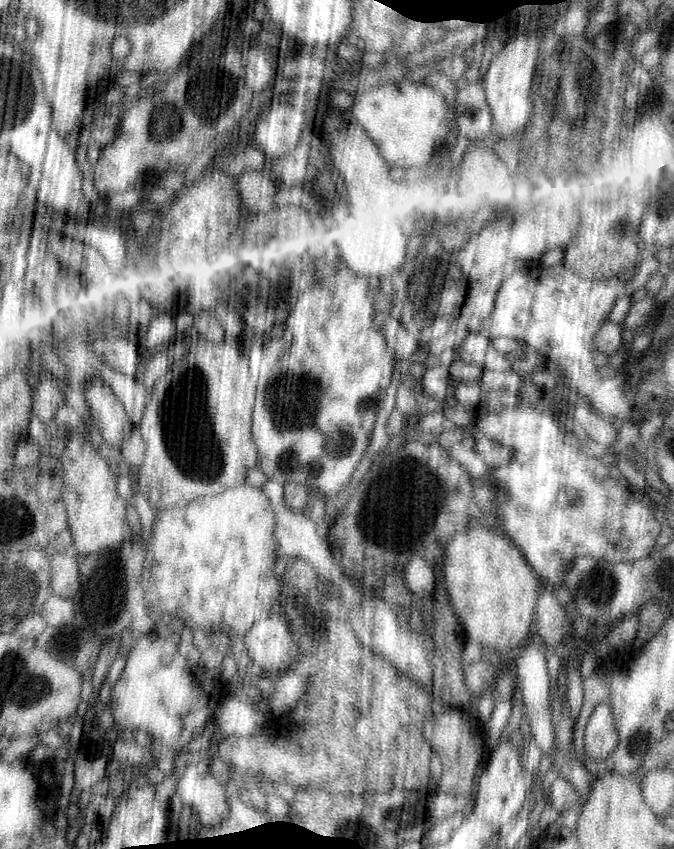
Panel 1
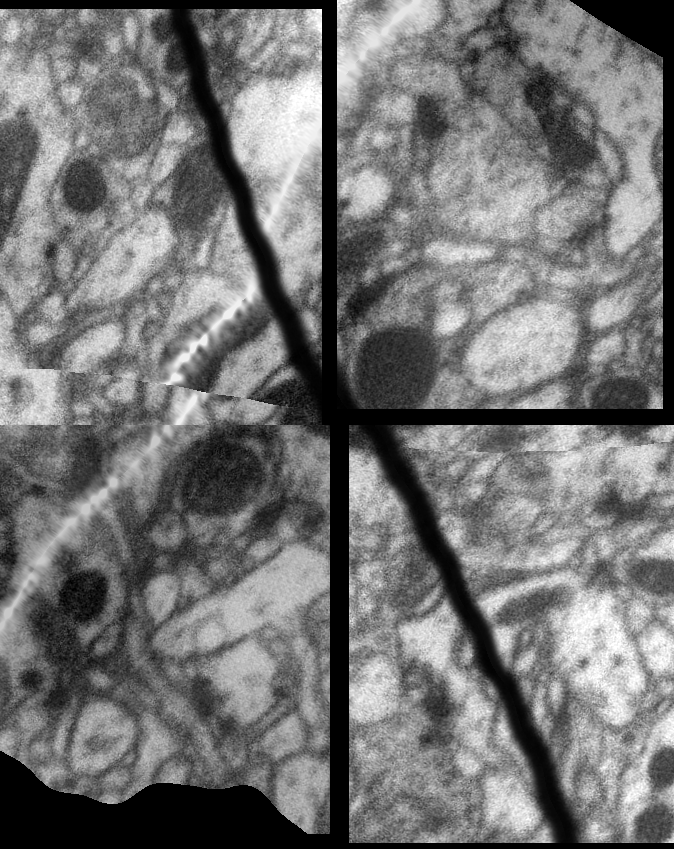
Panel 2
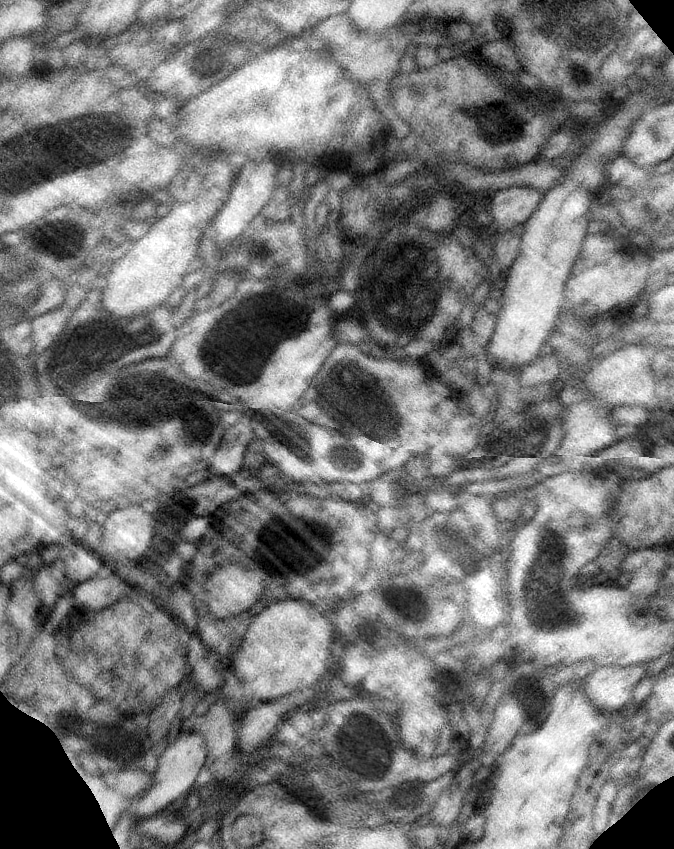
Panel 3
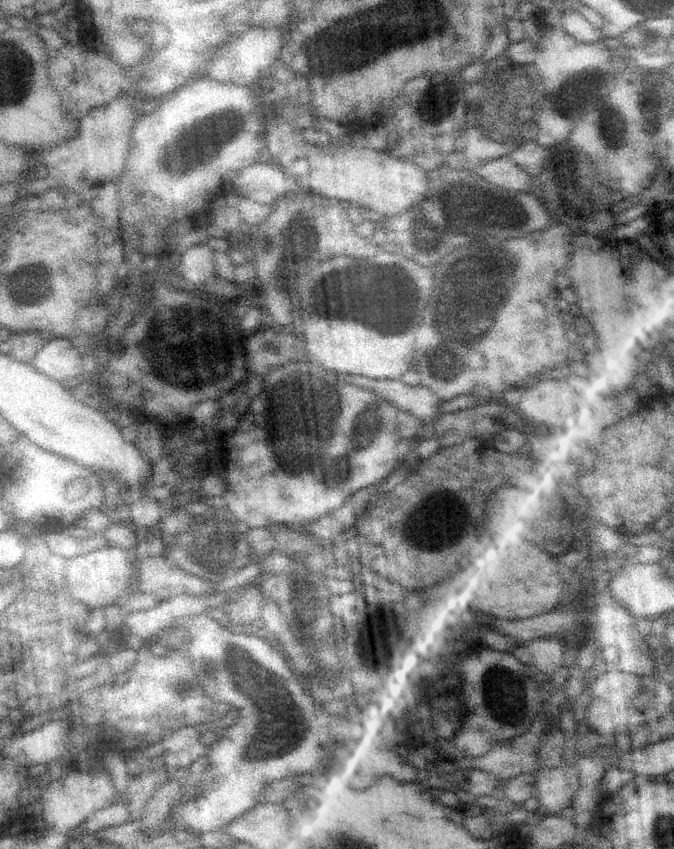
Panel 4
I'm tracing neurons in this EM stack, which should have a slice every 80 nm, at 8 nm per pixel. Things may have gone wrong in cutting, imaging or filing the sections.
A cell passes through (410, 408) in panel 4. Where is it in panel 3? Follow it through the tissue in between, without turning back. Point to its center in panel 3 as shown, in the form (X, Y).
(228, 461)

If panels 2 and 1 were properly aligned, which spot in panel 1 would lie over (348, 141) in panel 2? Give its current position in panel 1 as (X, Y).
(233, 674)

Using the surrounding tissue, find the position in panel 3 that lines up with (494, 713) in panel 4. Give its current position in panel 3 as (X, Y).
(390, 757)

